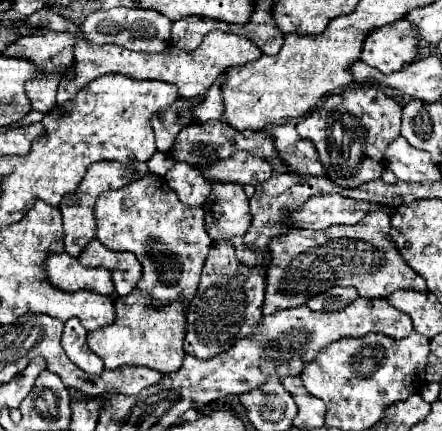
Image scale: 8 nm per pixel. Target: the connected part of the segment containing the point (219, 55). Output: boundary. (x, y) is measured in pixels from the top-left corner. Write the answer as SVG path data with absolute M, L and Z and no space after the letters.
M210 31L200 47L192 53L186 53L178 47L168 47L162 53L142 53L142 51L130 51L118 45L94 45L84 43L84 39L78 39L74 45L74 71L72 79L60 79L58 85L58 103L66 103L68 99L74 99L74 95L92 79L106 75L106 73L122 73L130 79L156 79L166 81L178 87L178 95L184 99L204 95L214 79L224 73L228 67L244 65L248 61L254 61L262 55L262 51L250 41L240 35L230 35L224 31Z

